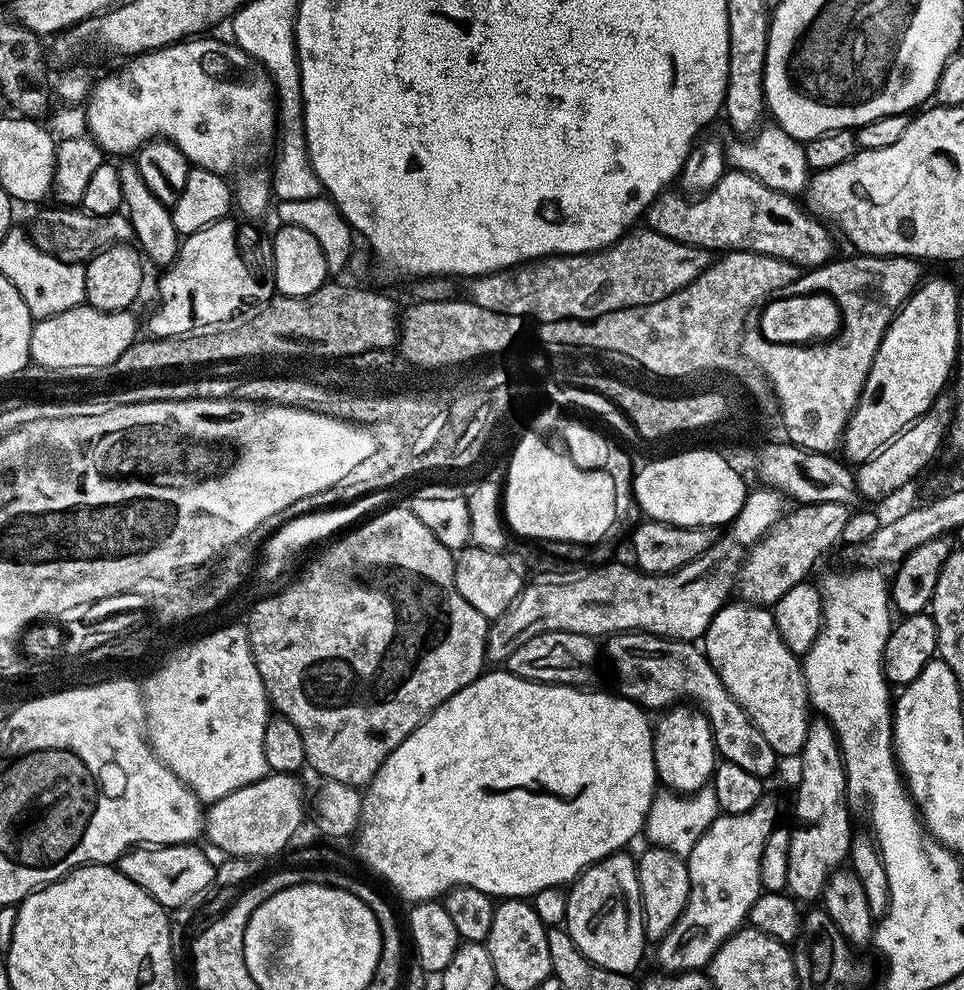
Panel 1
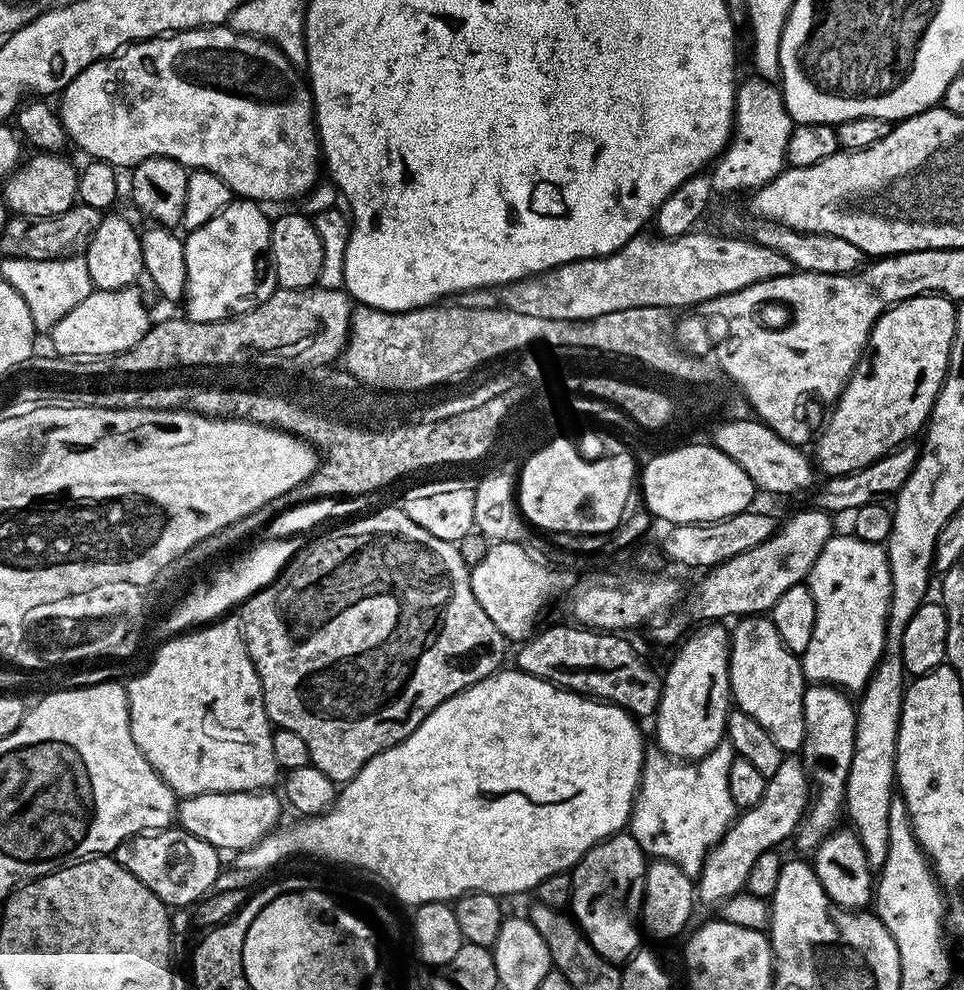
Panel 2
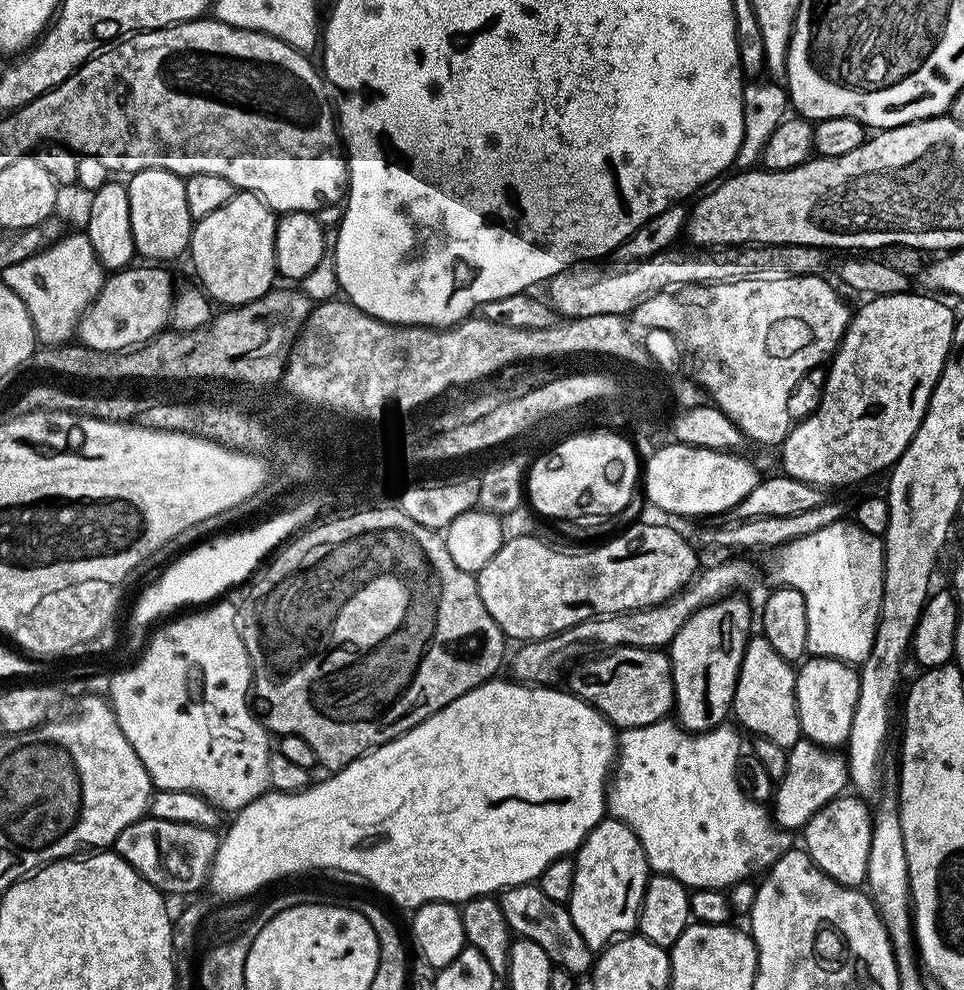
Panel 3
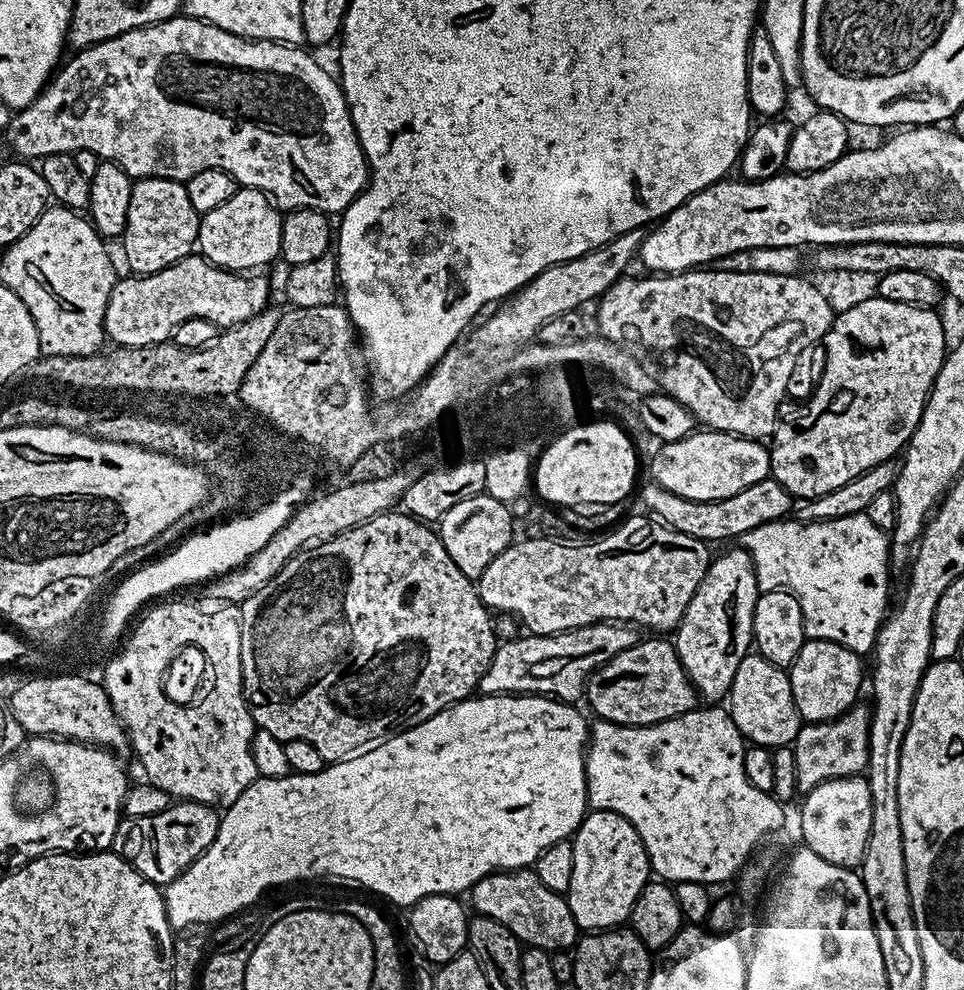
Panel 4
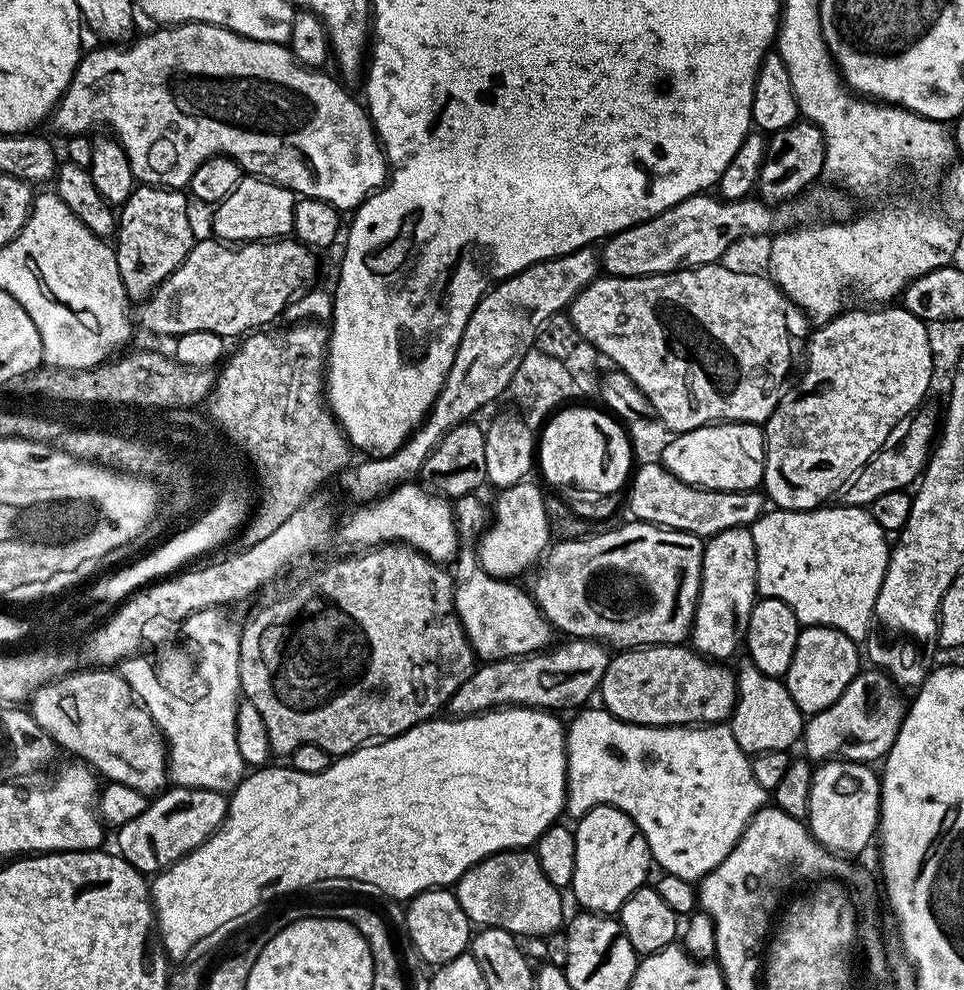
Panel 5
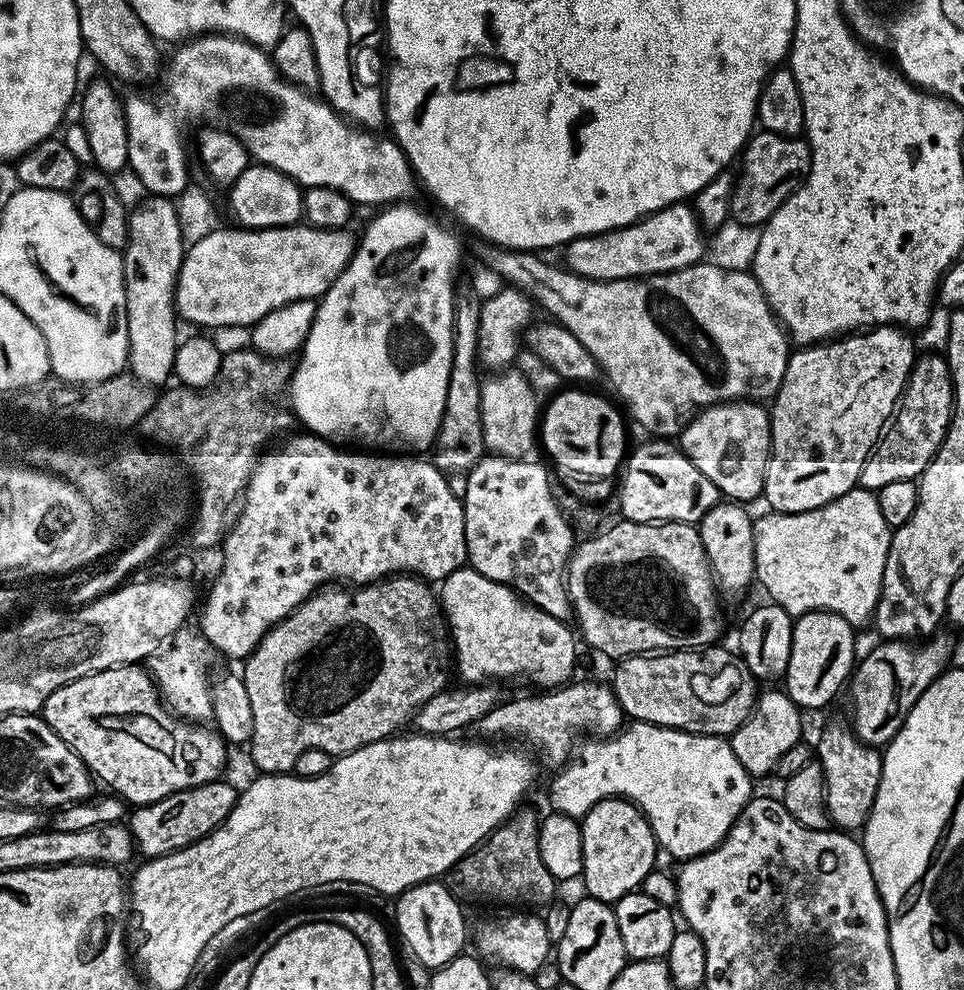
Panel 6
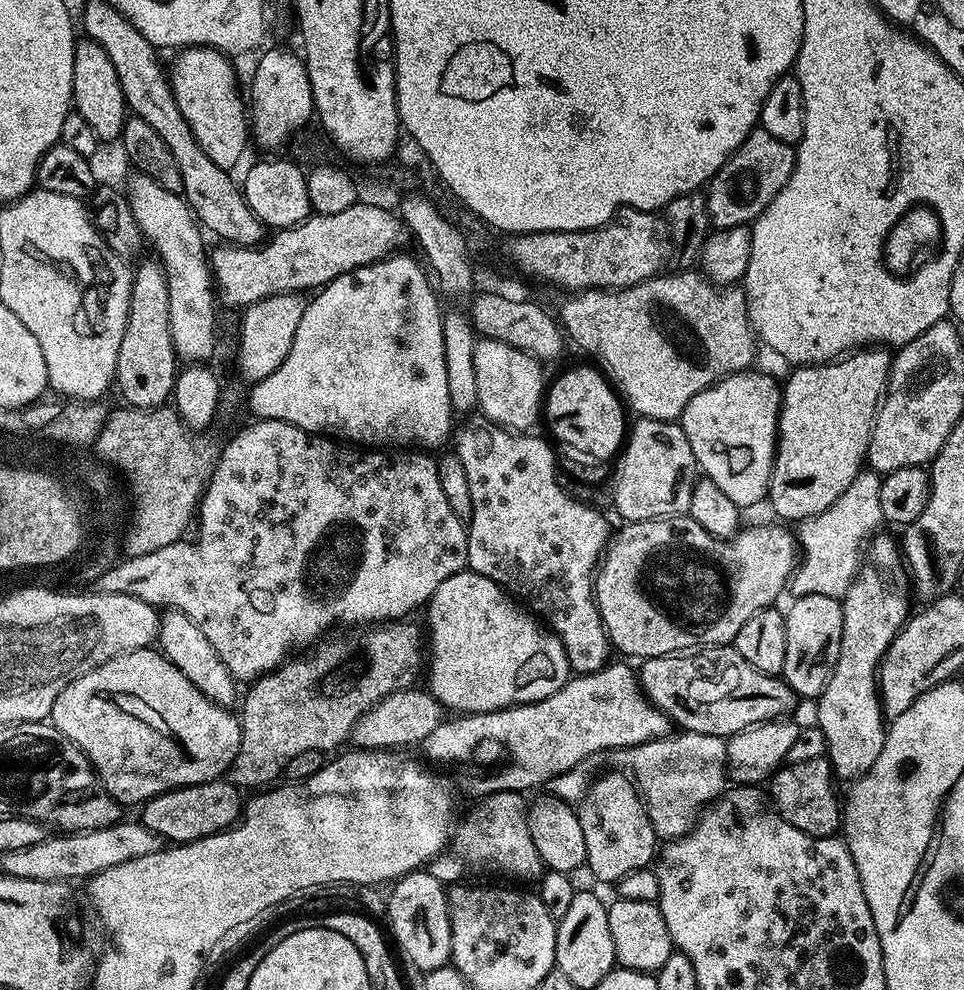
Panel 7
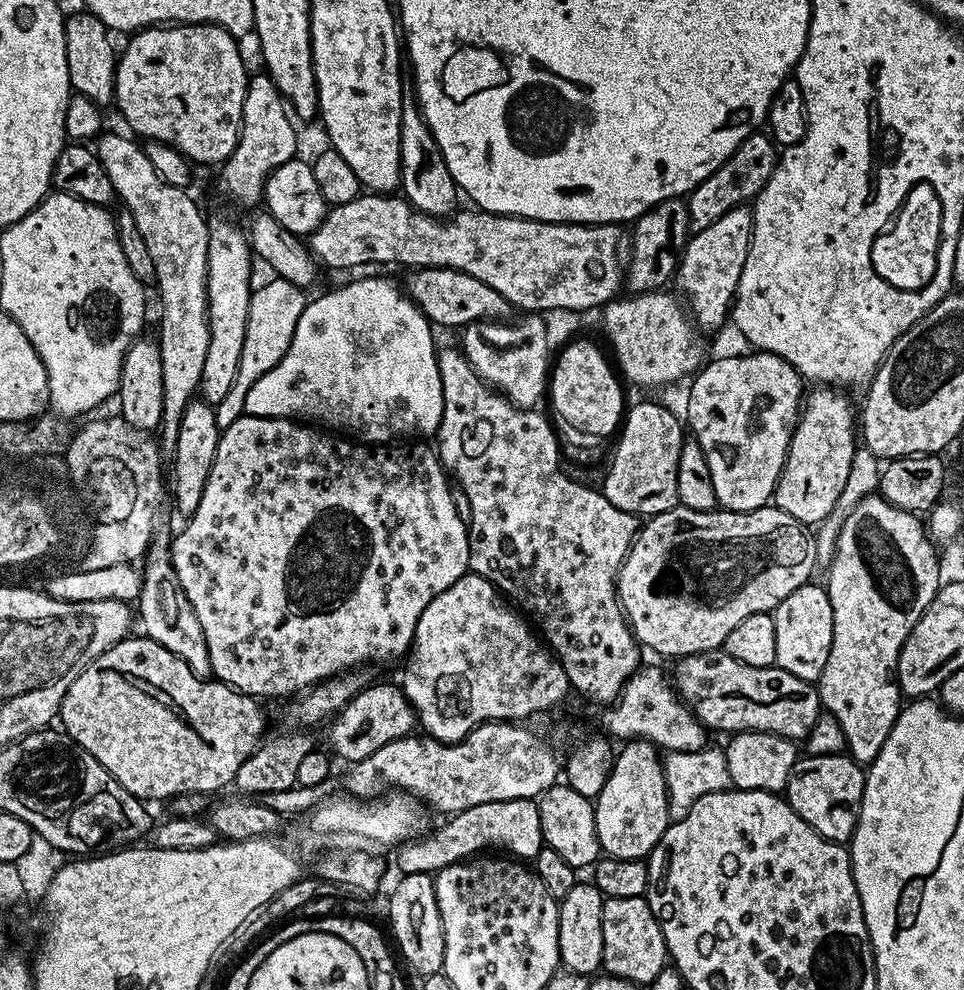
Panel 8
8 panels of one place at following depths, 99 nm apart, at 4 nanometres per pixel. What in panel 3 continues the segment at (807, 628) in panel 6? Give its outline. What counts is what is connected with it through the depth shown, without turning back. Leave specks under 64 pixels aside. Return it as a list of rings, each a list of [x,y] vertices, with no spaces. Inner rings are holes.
[[[821,656],[805,659],[796,668],[796,709],[801,737],[831,750],[847,745],[854,706],[858,706],[859,685],[860,673],[853,665]]]

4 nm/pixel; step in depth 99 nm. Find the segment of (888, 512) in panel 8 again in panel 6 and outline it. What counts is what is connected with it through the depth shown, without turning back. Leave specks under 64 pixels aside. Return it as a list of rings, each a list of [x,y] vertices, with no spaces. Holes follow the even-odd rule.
[[[832,724],[820,736],[820,741],[815,741],[814,752],[818,762],[824,771],[824,793],[826,794],[826,806],[828,807],[829,821],[840,830],[860,830],[868,821],[872,813],[874,798],[878,790],[878,782],[884,765],[881,753],[875,747],[863,744],[852,731],[851,727],[840,724]]]

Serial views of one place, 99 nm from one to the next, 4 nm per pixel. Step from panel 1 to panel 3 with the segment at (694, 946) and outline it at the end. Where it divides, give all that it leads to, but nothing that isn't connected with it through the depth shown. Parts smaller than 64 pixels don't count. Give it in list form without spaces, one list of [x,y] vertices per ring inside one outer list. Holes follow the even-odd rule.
[[[802,738],[793,748],[788,749],[786,774],[782,774],[774,788],[770,808],[774,813],[775,823],[785,830],[803,829],[810,818],[814,818],[814,814],[822,810],[822,806],[836,799],[848,787],[847,759],[839,751],[822,748],[813,740]]]

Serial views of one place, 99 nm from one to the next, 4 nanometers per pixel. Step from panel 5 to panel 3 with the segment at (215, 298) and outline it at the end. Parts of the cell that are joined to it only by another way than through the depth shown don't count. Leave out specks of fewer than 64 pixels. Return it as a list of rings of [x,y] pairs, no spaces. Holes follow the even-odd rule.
[[[129,266],[113,271],[91,306],[80,315],[79,343],[103,352],[122,352],[145,344],[165,331],[172,309],[172,276],[164,266]]]

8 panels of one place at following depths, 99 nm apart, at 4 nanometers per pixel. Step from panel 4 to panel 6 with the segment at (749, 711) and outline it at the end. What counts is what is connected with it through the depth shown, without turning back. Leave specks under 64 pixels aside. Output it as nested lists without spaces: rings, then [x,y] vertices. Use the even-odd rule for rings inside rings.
[[[761,691],[756,698],[756,705],[752,707],[752,713],[738,726],[738,730],[733,732],[730,743],[738,762],[748,771],[748,775],[759,778],[767,774],[775,773],[778,758],[790,750],[790,746],[801,743],[800,736],[800,716],[802,709],[797,706],[787,691],[764,692]]]

